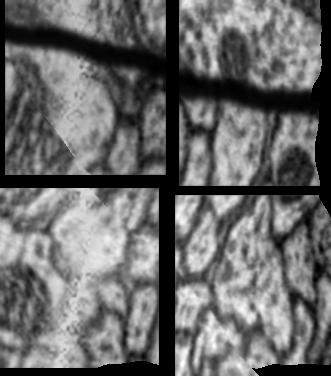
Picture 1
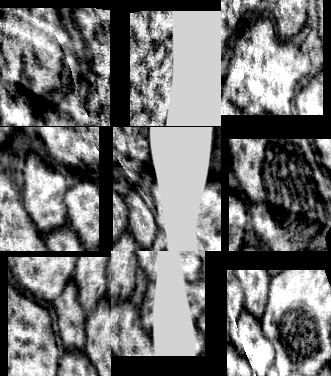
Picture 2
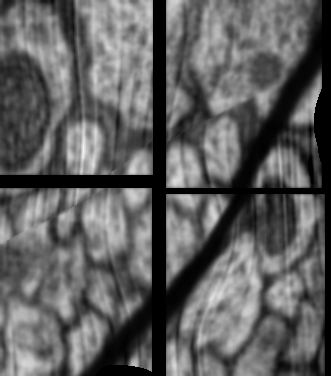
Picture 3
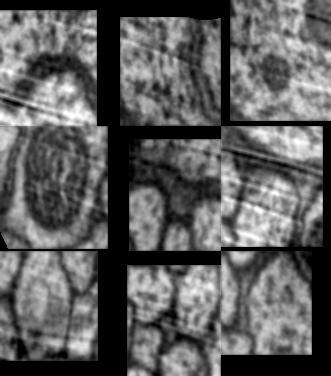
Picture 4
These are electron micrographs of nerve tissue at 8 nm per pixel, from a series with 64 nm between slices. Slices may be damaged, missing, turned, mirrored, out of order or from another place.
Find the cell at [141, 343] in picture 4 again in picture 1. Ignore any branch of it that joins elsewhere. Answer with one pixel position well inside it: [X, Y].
[112, 291]

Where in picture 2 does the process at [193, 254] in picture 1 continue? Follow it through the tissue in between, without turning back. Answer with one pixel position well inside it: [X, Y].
[71, 318]

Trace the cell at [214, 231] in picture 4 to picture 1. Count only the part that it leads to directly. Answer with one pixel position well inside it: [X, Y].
[159, 121]

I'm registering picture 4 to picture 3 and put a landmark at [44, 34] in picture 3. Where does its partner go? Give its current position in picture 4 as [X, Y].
[70, 105]

